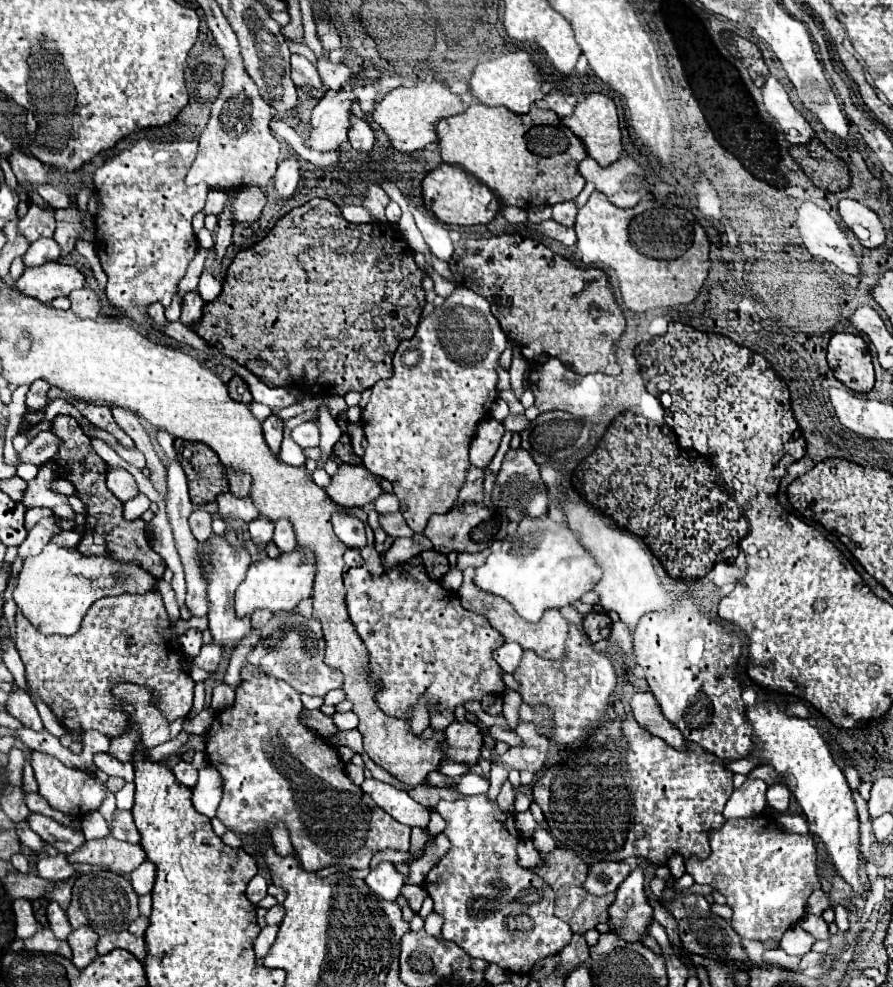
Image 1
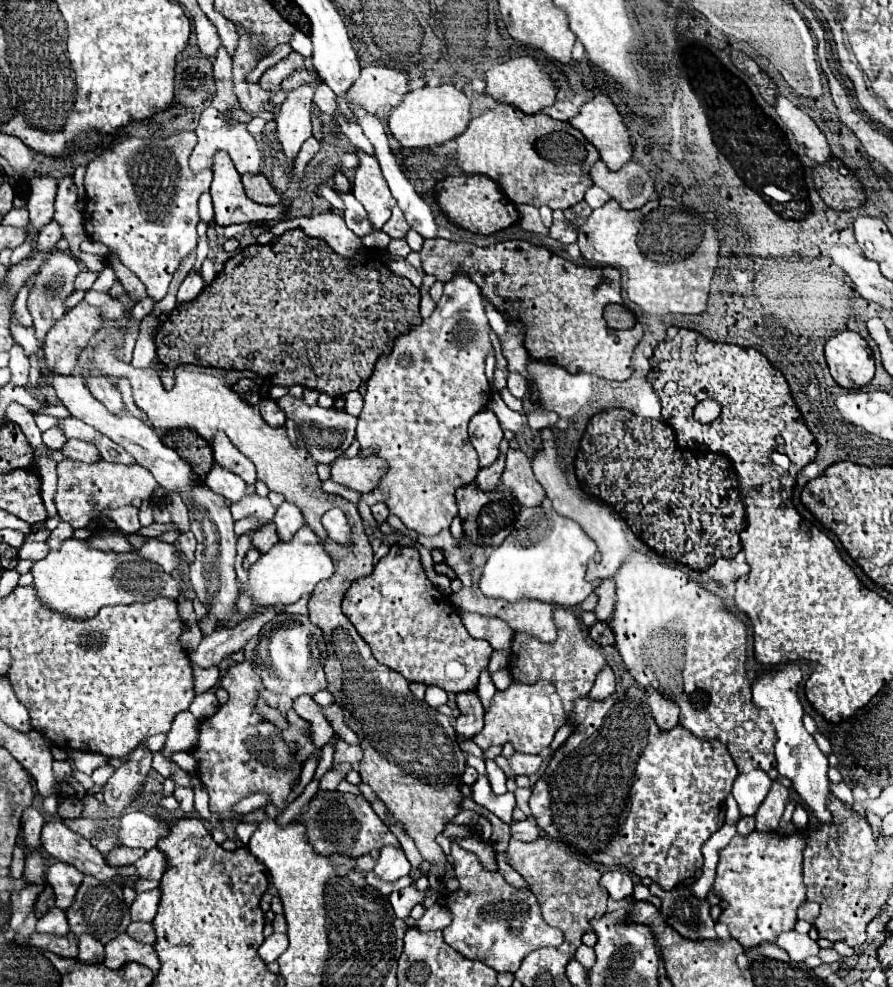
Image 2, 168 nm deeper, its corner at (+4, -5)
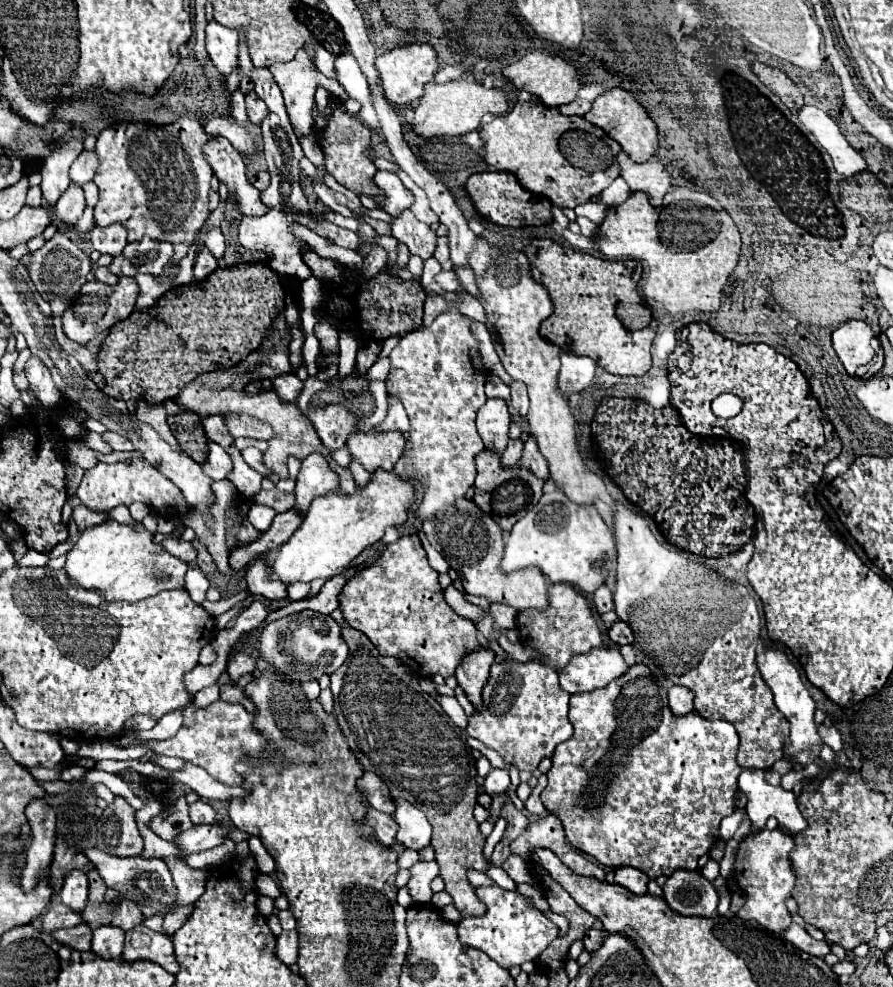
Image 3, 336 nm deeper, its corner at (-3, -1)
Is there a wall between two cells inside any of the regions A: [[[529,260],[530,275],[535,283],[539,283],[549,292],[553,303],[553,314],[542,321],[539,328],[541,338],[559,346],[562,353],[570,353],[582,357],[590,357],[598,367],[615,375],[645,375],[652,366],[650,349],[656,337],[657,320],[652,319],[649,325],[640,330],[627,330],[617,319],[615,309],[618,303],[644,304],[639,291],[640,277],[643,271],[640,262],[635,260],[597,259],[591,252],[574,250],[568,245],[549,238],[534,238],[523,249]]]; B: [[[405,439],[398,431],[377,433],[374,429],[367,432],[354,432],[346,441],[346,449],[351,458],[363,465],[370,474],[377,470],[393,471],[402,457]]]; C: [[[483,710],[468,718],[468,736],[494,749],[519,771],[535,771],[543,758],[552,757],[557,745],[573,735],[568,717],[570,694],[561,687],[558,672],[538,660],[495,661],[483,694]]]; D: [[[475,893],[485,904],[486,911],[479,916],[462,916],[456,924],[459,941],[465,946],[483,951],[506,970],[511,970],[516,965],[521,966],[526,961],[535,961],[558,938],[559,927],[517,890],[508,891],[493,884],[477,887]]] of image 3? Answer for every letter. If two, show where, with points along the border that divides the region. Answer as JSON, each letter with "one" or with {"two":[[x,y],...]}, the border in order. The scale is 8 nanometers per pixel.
{"A":"one","B":"one","C":"one","D":"one"}

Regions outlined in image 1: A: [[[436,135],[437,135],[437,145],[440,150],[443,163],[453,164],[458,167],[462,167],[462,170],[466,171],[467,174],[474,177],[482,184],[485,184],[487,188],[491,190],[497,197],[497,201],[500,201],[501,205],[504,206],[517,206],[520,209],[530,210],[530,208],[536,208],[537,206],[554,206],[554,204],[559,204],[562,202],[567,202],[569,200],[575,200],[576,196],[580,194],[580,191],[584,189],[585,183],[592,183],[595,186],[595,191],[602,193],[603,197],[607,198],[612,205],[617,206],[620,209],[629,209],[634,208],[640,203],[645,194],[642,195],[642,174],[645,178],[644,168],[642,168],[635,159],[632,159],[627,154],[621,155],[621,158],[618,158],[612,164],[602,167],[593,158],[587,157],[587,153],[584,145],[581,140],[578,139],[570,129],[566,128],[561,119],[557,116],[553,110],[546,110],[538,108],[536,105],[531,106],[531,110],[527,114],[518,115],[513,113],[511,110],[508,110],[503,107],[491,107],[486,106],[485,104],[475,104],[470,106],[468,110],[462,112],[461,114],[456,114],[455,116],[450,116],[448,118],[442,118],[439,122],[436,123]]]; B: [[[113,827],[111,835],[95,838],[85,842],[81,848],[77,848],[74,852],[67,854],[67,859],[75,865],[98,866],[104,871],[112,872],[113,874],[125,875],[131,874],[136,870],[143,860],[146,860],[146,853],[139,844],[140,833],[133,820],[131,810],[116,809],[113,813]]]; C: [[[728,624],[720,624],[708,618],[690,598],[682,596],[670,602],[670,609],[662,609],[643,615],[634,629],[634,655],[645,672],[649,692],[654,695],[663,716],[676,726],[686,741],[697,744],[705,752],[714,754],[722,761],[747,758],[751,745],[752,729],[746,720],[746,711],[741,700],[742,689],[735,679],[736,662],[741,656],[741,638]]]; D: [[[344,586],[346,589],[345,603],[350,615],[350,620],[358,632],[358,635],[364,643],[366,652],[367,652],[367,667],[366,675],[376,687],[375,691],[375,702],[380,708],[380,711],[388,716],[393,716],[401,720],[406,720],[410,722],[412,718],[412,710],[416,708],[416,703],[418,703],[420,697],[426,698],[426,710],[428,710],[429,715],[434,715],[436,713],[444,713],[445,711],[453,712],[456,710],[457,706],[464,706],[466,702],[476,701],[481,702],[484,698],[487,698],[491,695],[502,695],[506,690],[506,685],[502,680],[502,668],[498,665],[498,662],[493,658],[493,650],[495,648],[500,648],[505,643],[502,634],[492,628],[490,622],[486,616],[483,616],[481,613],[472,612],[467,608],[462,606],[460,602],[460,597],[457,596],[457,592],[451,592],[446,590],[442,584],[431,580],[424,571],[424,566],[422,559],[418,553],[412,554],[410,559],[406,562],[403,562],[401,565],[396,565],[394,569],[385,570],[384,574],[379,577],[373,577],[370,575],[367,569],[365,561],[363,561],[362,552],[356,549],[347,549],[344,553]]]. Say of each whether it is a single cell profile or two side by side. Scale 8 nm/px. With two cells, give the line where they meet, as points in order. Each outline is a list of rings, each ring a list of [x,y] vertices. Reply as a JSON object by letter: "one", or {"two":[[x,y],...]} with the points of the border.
{"A":{"two":[[587,157],[584,157],[577,164],[577,170],[585,182]]},"B":{"two":[[110,835],[118,839],[138,843]]},"C":"one","D":"one"}

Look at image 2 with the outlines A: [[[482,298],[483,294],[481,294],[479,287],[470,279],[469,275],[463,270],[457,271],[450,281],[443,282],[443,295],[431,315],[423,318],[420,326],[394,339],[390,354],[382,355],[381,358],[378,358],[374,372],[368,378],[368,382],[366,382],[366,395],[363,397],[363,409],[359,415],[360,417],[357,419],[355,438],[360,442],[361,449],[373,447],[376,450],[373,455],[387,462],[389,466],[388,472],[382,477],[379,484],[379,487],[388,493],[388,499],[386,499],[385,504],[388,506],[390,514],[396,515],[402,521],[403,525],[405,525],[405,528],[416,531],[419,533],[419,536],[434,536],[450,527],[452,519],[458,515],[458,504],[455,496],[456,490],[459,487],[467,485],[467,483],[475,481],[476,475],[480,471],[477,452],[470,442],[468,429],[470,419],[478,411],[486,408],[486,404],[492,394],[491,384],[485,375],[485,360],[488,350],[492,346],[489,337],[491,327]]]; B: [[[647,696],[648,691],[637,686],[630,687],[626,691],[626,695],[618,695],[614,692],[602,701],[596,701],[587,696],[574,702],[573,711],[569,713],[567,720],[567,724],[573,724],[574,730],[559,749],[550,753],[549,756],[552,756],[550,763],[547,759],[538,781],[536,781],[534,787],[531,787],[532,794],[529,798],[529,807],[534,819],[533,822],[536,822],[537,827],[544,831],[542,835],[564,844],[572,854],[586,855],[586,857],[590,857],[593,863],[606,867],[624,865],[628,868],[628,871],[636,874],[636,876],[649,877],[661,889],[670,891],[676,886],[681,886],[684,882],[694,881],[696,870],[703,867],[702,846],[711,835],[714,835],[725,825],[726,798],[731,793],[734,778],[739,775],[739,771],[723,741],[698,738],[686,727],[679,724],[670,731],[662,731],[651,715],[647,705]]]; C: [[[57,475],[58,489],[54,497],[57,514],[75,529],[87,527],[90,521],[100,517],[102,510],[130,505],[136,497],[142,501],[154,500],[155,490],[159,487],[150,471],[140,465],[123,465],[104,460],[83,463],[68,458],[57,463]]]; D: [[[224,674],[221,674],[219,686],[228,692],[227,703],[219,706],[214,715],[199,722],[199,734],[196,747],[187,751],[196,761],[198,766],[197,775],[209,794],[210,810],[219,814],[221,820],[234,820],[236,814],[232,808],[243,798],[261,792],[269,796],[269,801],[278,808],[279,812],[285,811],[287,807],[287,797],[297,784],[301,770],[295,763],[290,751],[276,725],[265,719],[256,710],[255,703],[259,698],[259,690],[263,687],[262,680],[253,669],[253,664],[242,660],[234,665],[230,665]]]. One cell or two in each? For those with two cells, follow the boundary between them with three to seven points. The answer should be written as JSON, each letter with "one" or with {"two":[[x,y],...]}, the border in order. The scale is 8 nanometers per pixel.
{"A":"one","B":"one","C":"one","D":"one"}

